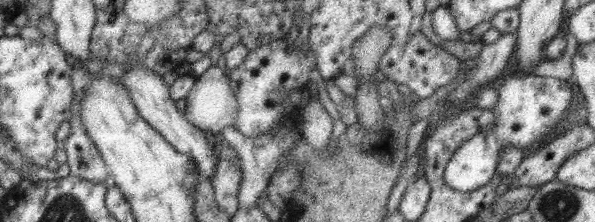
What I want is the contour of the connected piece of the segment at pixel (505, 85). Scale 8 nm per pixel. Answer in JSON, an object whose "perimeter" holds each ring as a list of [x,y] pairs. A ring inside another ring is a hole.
{"perimeter":[[[533,73],[502,76],[494,84],[494,88],[498,91],[497,103],[493,107],[496,117],[494,126],[485,133],[465,140],[444,167],[443,181],[455,191],[473,191],[489,182],[494,174],[500,149],[505,144],[515,146],[527,155],[527,151],[531,151],[529,147],[540,143],[545,135],[549,136],[579,99],[570,80],[539,77]]]}

